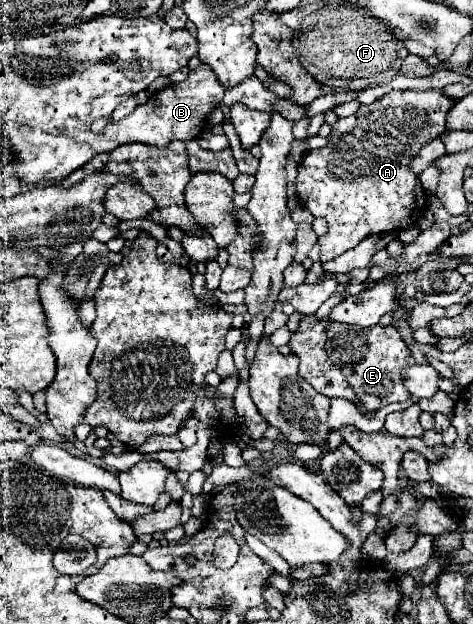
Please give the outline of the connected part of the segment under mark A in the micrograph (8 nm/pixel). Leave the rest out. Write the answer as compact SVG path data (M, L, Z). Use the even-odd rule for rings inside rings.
M393 90L369 106L361 106L355 116L339 118L333 124L329 146L311 150L299 162L297 196L303 208L315 218L325 218L329 230L319 238L319 260L329 262L339 254L355 248L363 238L371 234L383 234L403 230L411 226L425 212L425 192L419 178L409 172L409 162L429 140L441 136L445 130L445 116L457 98L445 96L443 90Z

